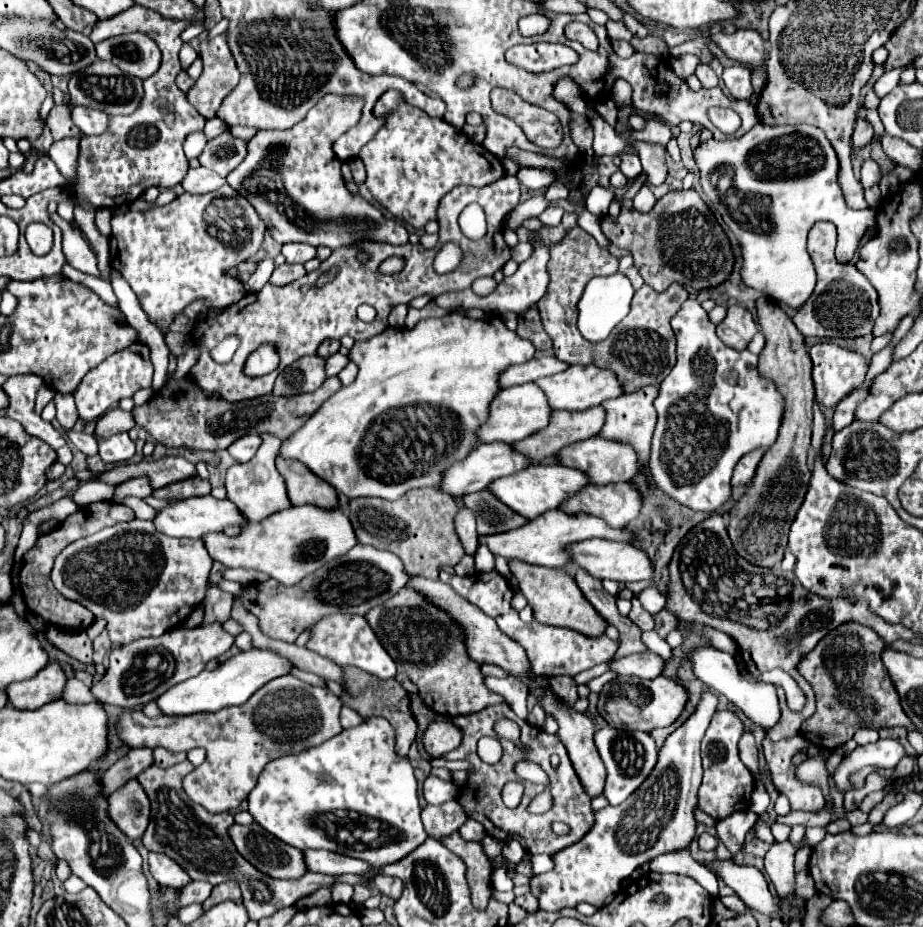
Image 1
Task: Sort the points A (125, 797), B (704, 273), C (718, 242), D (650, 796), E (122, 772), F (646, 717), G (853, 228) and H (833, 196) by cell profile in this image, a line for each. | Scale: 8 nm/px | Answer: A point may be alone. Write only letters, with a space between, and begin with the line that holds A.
A
B C
D
E
F
G H

